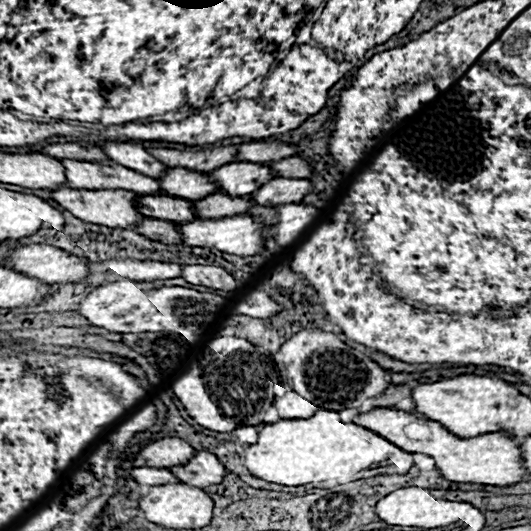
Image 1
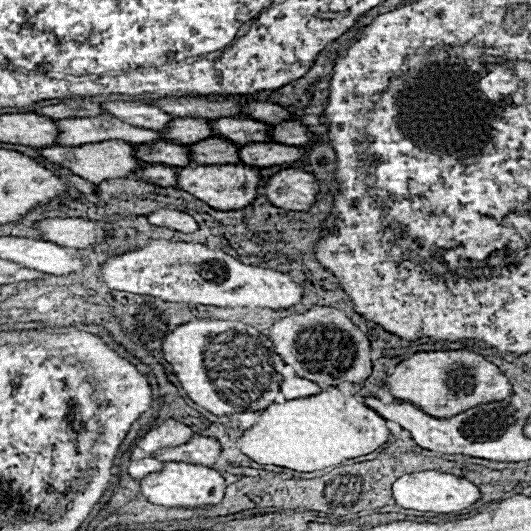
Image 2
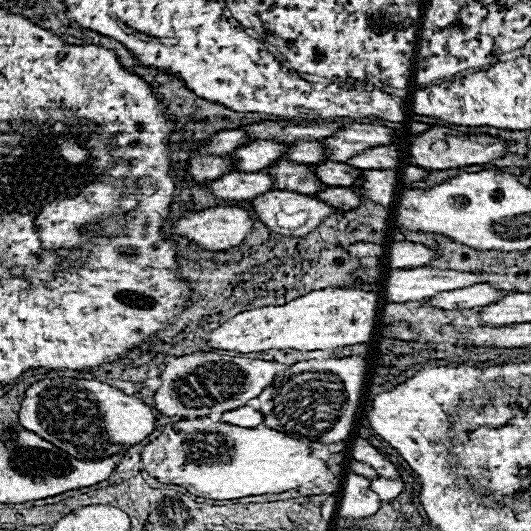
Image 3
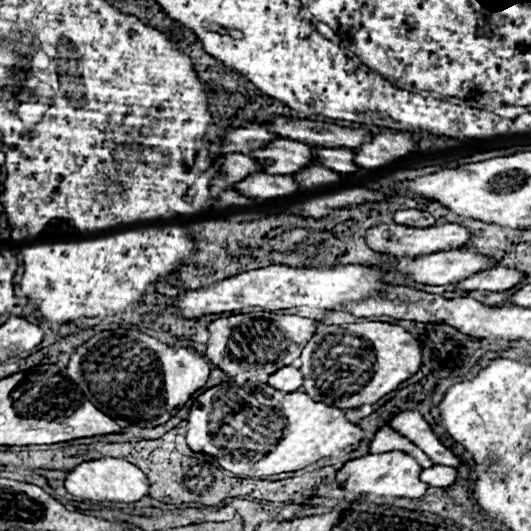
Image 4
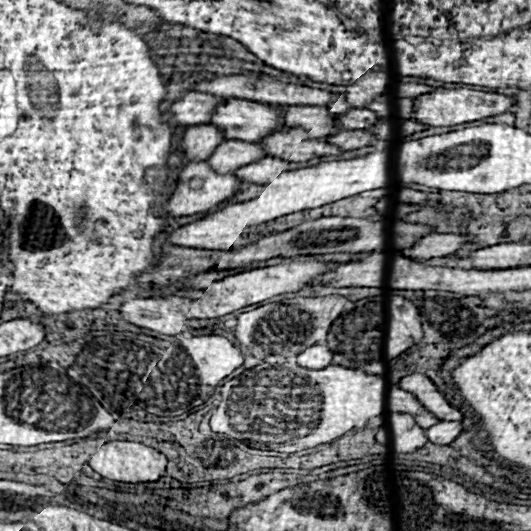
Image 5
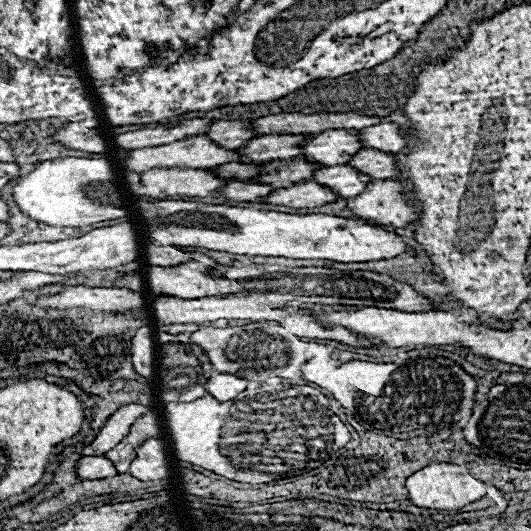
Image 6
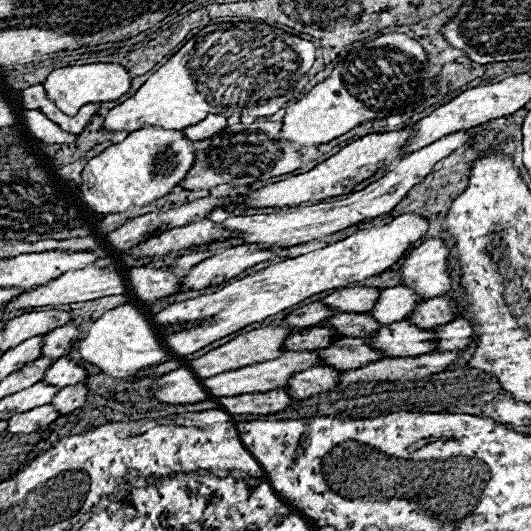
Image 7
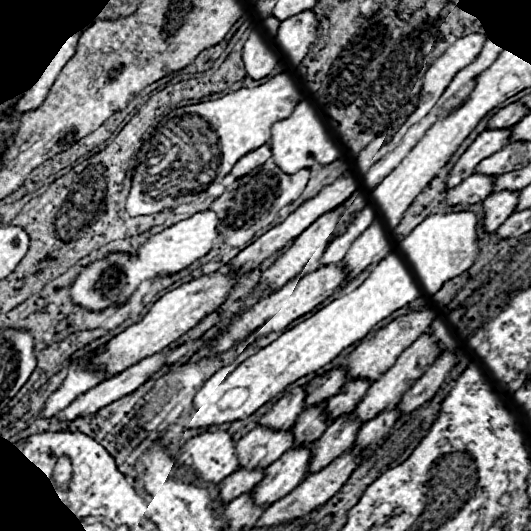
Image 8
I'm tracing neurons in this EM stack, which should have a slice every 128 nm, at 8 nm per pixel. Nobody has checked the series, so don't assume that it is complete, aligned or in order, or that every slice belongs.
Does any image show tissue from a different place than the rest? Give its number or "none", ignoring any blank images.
none

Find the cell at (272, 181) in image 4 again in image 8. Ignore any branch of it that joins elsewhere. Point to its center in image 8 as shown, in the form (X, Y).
(259, 447)

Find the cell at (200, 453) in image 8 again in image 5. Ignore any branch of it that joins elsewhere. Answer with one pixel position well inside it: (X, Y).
(199, 190)

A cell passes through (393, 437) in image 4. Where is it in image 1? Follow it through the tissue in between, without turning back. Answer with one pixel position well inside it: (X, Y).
(203, 470)

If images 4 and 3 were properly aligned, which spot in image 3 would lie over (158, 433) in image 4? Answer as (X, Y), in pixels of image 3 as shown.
(123, 471)

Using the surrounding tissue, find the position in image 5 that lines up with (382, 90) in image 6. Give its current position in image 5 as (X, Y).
(162, 55)

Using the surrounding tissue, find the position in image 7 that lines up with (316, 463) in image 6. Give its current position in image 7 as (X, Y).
(277, 25)

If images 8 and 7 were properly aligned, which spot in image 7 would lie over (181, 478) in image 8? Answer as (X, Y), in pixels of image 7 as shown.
(481, 243)

